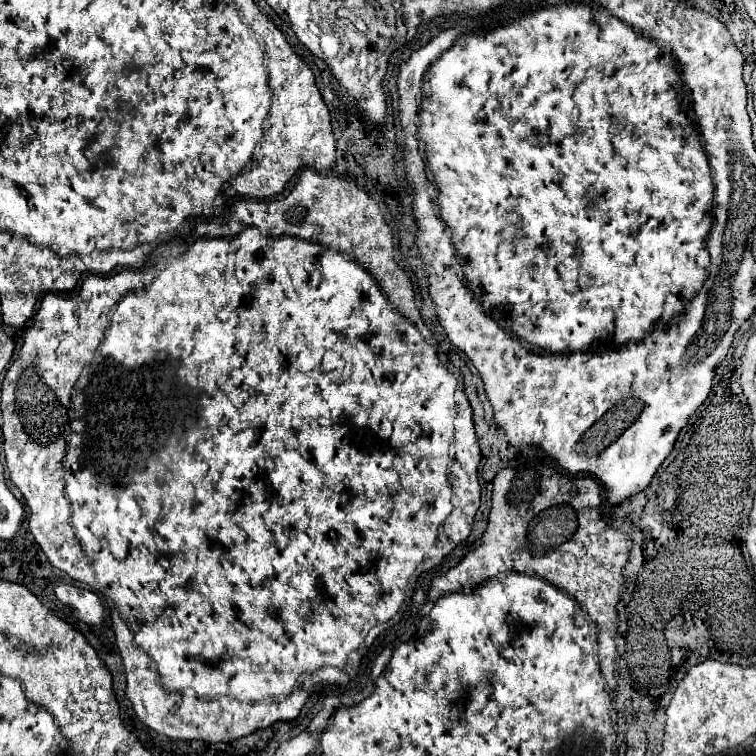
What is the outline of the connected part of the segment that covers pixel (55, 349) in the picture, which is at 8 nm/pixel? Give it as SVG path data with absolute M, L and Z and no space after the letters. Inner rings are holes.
M305 168L299 174L297 184L293 186L293 190L287 196L277 196L277 198L269 198L269 200L239 200L229 208L229 216L196 223L194 234L195 240L192 240L191 244L189 241L181 241L161 245L157 249L155 256L153 256L155 258L154 263L152 259L141 270L125 270L125 272L119 272L115 276L89 274L83 280L81 290L77 290L73 294L47 294L43 298L43 302L41 302L31 326L25 330L23 346L21 346L21 350L17 354L17 360L9 366L9 370L5 372L5 378L3 378L3 396L1 396L3 426L1 426L1 432L3 432L3 452L5 452L9 478L21 490L21 494L23 494L23 498L27 502L27 508L29 508L29 516L27 516L29 532L33 534L33 538L37 540L37 544L41 546L41 550L45 552L45 556L49 558L49 562L55 568L59 568L61 572L69 574L73 580L83 582L83 584L91 586L91 590L101 592L105 596L105 602L107 602L109 612L111 612L111 624L113 624L113 630L115 630L115 636L117 636L117 646L119 646L119 652L121 652L121 658L123 658L123 666L125 666L125 674L127 674L125 694L131 700L137 718L143 724L147 724L149 728L153 728L155 732L165 734L165 736L169 736L173 740L231 742L231 740L243 738L243 736L247 736L247 734L251 734L251 732L255 732L259 728L267 728L277 720L295 720L299 716L301 708L305 706L309 694L313 692L313 688L317 684L334 684L338 680L338 684L344 686L356 676L360 666L360 659L352 661L347 659L347 656L351 652L358 650L361 642L365 640L367 632L375 624L387 622L389 618L393 617L393 614L397 614L399 606L402 606L403 598L405 601L407 596L412 595L415 588L414 584L421 572L437 566L459 542L463 542L471 534L473 518L475 518L475 512L477 512L479 500L481 500L481 488L479 488L479 482L477 482L477 468L479 468L481 454L479 454L479 442L475 438L475 428L473 428L473 410L471 410L464 392L463 381L459 380L455 374L451 374L443 366L443 362L439 360L435 348L425 342L427 338L431 338L431 332L429 332L429 328L423 324L423 320L419 316L419 308L415 306L413 286L411 286L407 274L393 260L393 236L391 236L391 230L389 230L385 218L381 216L379 206L375 204L375 200L371 196L367 196L359 186L355 186L353 182L347 182L343 178L321 176L315 170ZM83 366L91 366L86 380L80 380L79 377L81 374L85 375L88 371L87 368L83 370Z

